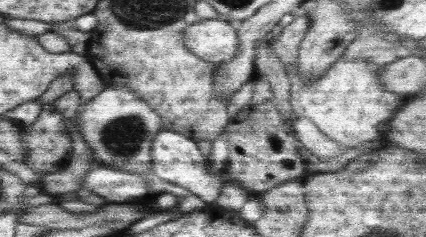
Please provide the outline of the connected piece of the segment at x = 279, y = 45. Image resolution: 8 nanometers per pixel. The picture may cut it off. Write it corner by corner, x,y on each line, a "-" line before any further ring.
294,17
293,21
282,29
277,40
269,40
269,49
275,53
275,57
284,67
297,63
299,46
310,26
307,17

